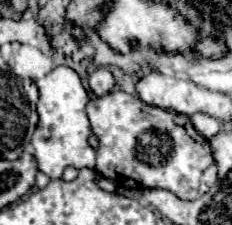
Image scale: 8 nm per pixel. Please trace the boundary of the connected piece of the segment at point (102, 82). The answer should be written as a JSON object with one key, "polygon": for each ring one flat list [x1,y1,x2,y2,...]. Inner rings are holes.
{"polygon":[[96,69,88,77,88,85,96,95,106,95,114,87,114,77,112,77,112,73,108,69]]}

